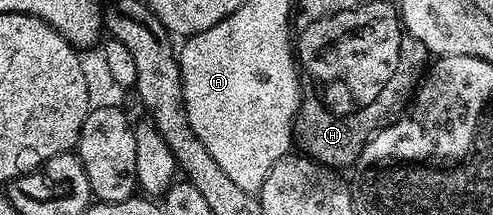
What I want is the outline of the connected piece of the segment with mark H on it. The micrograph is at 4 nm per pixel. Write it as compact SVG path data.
M402 29L397 33L397 50L395 50L395 66L391 74L377 84L377 92L367 102L357 102L353 108L337 110L327 107L323 100L315 100L316 104L302 105L293 119L293 141L296 149L306 158L313 159L320 166L330 167L338 172L352 167L361 154L361 147L383 126L400 118L410 105L419 85L419 75L426 69L427 51L423 44L413 39L409 31Z

